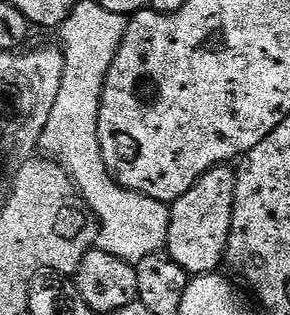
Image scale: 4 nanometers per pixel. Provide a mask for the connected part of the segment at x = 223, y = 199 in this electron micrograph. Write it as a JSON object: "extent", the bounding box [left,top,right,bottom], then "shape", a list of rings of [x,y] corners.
{"extent":[167,165,237,277],"shape":[[[222,165],[213,168],[201,177],[192,189],[175,200],[169,207],[169,242],[167,254],[185,270],[190,277],[198,275],[212,275],[218,270],[220,263],[224,264],[229,249],[229,234],[233,220],[233,202],[235,201],[235,185],[237,176],[234,168]]]}

